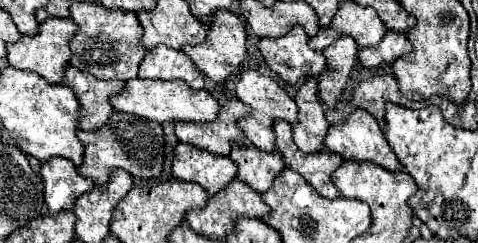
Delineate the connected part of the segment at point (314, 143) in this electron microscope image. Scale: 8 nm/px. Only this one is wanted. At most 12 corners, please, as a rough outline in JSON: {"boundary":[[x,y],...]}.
{"boundary":[[308,79],[294,101],[300,119],[294,143],[318,153],[330,129],[318,97],[318,81]]}

